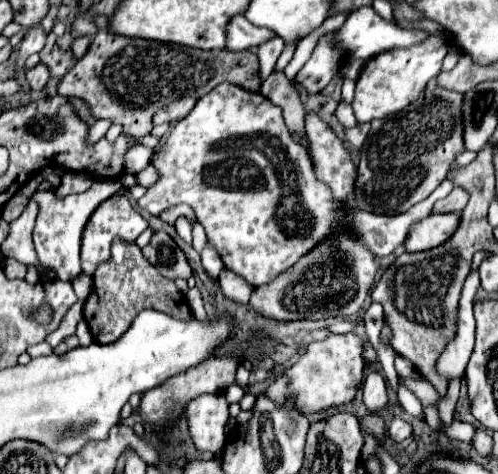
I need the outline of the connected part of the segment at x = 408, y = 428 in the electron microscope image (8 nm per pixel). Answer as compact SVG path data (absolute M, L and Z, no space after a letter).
M394 418L392 424L390 424L390 428L388 428L388 436L392 440L396 440L396 442L402 442L402 440L406 440L412 434L412 430L414 430L412 422L406 422L402 418Z

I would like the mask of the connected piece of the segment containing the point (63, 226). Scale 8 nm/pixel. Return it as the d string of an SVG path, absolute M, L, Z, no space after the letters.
M96 180L90 190L82 194L70 194L64 198L58 198L54 190L38 190L32 200L38 204L38 218L34 228L34 248L38 254L38 262L42 268L54 268L58 272L60 280L74 280L80 270L80 246L82 246L82 234L84 228L104 200L108 200L118 188L122 186L120 180Z

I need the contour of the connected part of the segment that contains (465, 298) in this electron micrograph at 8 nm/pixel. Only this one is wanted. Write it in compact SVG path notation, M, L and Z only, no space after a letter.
M478 272L468 274L464 288L462 288L462 296L460 296L460 304L458 304L458 324L456 324L456 336L446 344L444 352L440 354L440 360L436 360L438 368L436 372L446 378L448 382L458 378L462 380L464 376L464 368L468 364L470 352L474 348L474 296L478 290Z

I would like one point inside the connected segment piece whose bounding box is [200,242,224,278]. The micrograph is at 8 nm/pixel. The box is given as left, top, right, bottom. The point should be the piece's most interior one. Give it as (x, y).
(212, 262)

